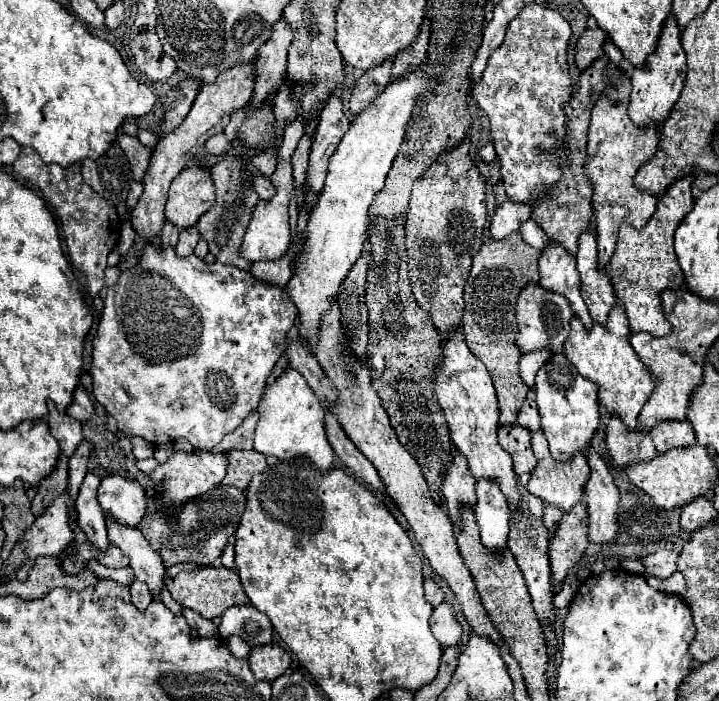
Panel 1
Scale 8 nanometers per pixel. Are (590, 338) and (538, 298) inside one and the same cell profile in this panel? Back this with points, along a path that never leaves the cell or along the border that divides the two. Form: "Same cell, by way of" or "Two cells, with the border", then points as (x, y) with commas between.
Two cells, with the border (563, 352), (562, 346), (565, 342), (565, 339), (567, 339), (567, 337), (569, 336), (570, 320), (574, 317), (574, 315)

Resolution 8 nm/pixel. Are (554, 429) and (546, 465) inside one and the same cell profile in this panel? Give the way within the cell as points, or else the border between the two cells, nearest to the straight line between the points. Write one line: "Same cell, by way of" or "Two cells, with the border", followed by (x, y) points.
Two cells, with the border (541, 430), (543, 430), (543, 433), (547, 438), (551, 455), (557, 461), (564, 463), (573, 460), (573, 457), (576, 456), (577, 453), (587, 453)

